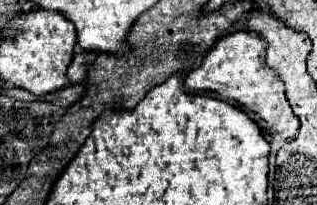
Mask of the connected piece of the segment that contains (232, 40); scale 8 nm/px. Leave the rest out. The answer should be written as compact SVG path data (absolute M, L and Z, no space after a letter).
M235 31L216 43L199 66L187 75L187 89L191 93L211 91L221 95L221 99L233 99L247 111L257 113L273 131L277 131L285 139L295 139L299 121L291 111L291 105L285 97L283 81L277 71L267 67L265 63L267 41L253 31Z

